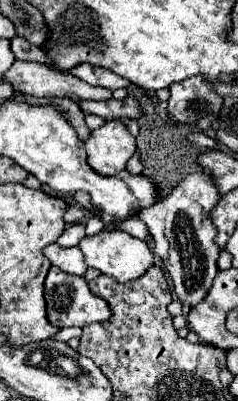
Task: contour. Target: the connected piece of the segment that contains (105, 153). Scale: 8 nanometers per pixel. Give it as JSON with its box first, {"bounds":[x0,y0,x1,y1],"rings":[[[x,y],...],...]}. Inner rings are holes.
{"bounds":[85,121,135,175],"rings":[[[105,121],[85,139],[89,165],[101,175],[117,175],[135,153],[135,137],[121,121]]]}

